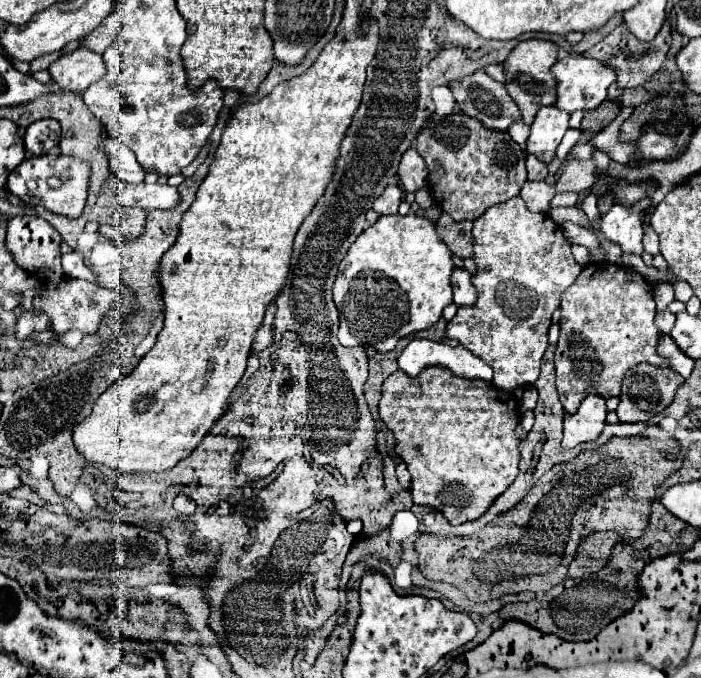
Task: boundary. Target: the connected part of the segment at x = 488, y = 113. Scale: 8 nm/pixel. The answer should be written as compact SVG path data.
M483 69L465 75L461 81L451 81L451 91L461 113L483 121L489 129L507 131L511 123L521 119L519 107L511 101L507 89Z

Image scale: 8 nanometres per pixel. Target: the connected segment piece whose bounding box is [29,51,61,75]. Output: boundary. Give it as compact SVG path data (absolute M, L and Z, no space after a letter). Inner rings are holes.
M55 51L55 53L49 53L49 55L43 55L43 57L39 57L39 59L35 59L35 61L31 61L29 65L31 65L31 71L29 71L29 75L33 75L33 73L37 73L37 71L43 71L43 69L47 69L53 61L57 61L61 57L61 53L59 51Z

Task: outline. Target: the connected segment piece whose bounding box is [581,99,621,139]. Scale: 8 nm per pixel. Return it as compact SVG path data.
M609 99L603 101L603 105L599 105L597 109L587 111L581 121L581 129L583 129L585 137L591 139L595 133L605 129L619 113L621 113L621 105L617 101L609 101Z

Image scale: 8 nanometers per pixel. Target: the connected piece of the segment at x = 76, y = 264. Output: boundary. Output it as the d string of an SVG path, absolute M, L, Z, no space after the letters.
M77 251L65 253L61 257L61 265L63 265L63 273L67 277L77 277L77 279L87 279L87 281L95 281L95 275L85 267L83 263L83 255Z

